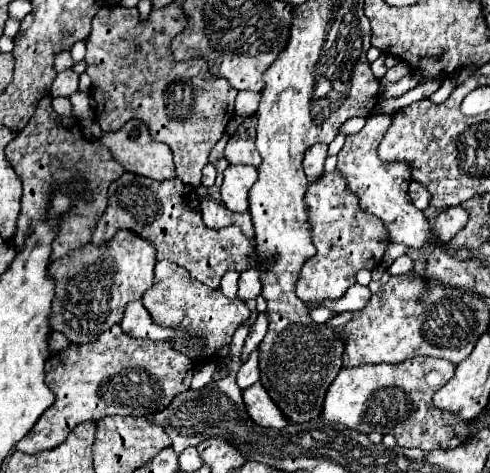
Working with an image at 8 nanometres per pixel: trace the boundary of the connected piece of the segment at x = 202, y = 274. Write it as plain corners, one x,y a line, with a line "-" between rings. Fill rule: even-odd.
128,171
118,177
108,189
108,209
92,231
92,243
106,243
108,237
122,227
152,241
157,261
167,259
188,269
194,279
212,289
218,289
226,271
246,271
250,267
248,255
254,249
254,241
246,239
238,227
224,227
220,231
208,229
200,217
200,199
196,189
184,185
180,179
154,181

